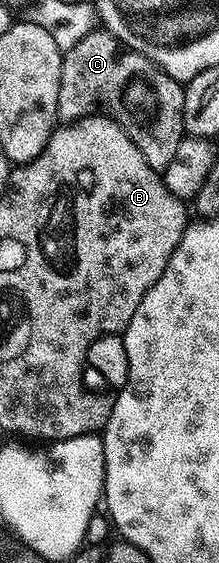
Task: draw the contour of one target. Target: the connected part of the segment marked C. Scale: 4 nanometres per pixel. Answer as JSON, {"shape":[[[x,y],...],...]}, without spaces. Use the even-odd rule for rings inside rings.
{"shape":[[[105,29],[91,31],[64,52],[61,84],[58,85],[58,115],[59,119],[71,122],[88,114],[83,107],[93,107],[111,117],[130,116],[132,105],[125,100],[130,97],[131,82],[140,83],[149,94],[155,98],[153,108],[158,114],[157,129],[152,135],[149,145],[149,157],[156,161],[166,161],[173,157],[177,145],[185,138],[183,130],[183,88],[180,80],[169,77],[160,71],[154,63],[150,63],[144,55],[136,51],[124,50],[115,36]]]}

